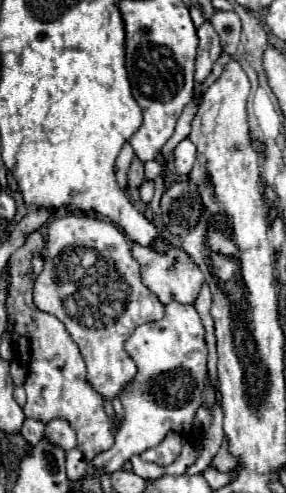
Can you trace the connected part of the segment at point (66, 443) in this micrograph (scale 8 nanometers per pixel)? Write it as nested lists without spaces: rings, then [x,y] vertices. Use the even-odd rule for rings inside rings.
[[[64,419],[50,421],[46,425],[46,437],[48,437],[48,441],[52,441],[52,445],[60,445],[60,449],[64,449],[64,451],[76,447],[76,435]]]

